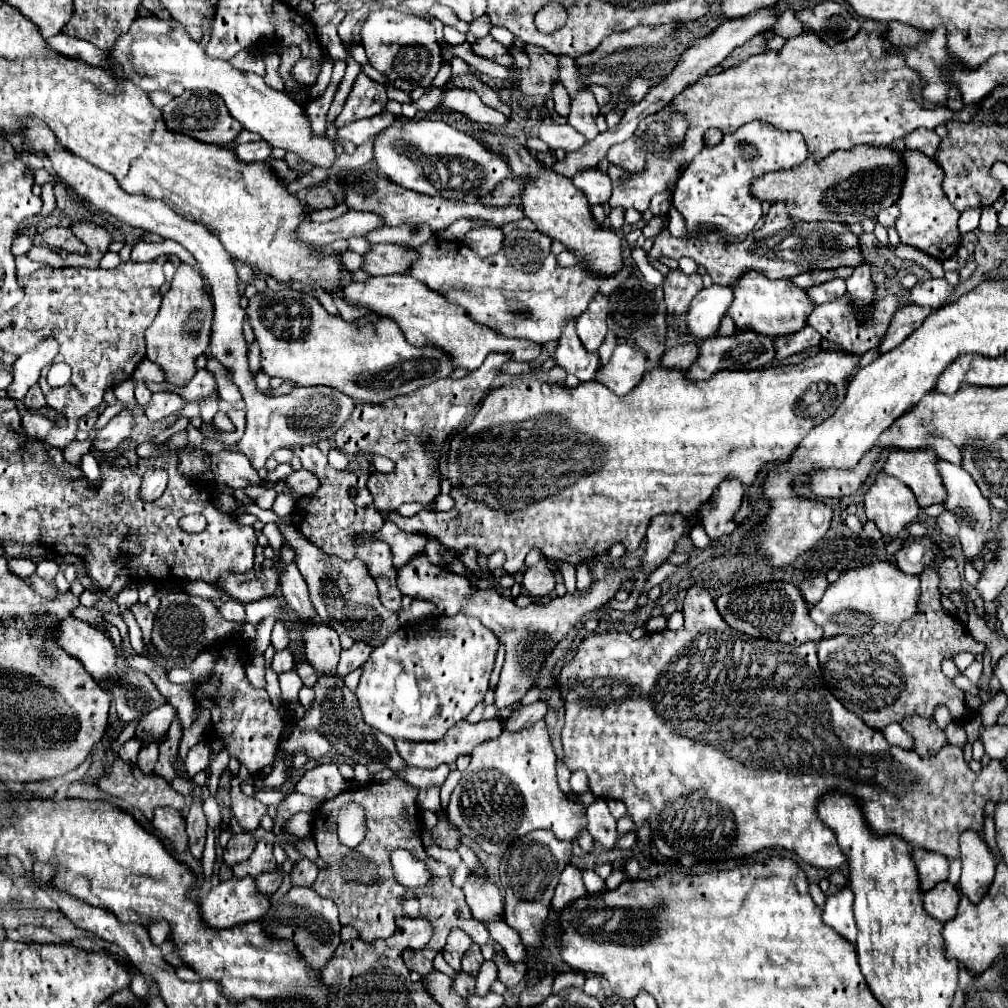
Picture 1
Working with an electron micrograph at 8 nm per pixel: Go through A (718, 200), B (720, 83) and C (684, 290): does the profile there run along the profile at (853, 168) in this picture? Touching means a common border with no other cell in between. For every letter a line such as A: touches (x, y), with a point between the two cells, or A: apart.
A: touches (770, 172)
B: touches (849, 149)
C: apart

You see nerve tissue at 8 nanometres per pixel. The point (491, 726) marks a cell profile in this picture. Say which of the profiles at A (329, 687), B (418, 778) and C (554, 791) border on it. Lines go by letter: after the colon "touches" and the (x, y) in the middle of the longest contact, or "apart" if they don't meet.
A: touches (399, 753)
B: touches (427, 768)
C: touches (486, 740)

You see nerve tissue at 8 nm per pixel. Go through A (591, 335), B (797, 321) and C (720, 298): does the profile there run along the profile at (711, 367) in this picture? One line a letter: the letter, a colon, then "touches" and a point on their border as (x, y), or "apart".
A: apart
B: touches (755, 332)
C: touches (706, 338)

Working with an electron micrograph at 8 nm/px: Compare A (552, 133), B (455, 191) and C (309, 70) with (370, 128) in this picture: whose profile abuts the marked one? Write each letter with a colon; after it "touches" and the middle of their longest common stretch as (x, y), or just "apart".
A: apart
B: touches (385, 127)
C: apart

